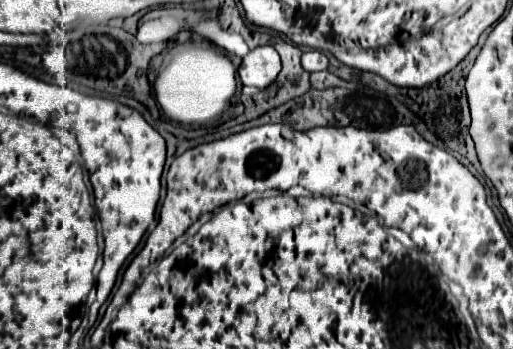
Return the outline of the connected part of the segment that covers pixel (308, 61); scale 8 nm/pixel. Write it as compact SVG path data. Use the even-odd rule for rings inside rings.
M307 50L301 56L301 64L307 72L317 72L327 68L327 56L321 50Z

